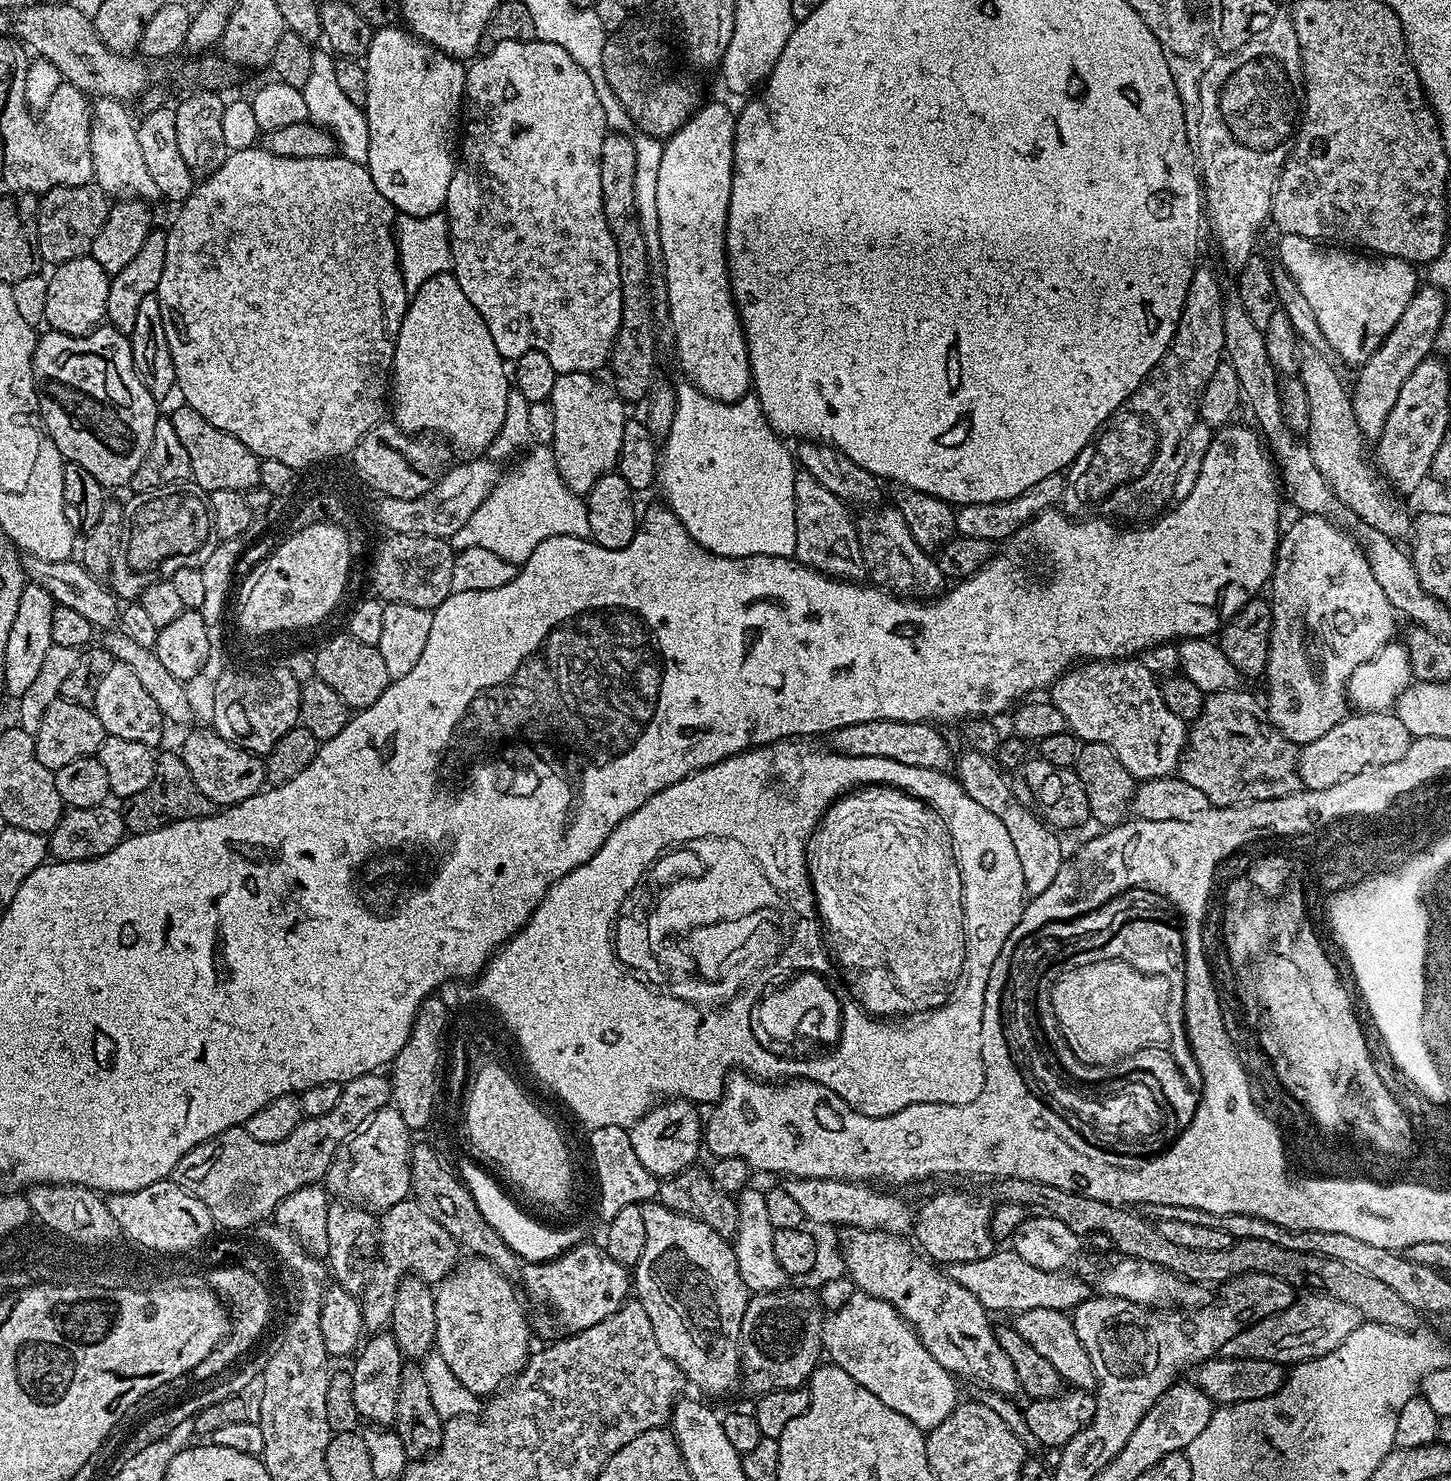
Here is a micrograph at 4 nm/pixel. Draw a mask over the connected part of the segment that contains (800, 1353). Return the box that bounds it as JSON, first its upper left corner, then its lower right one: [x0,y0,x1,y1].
[742,1286,826,1394]

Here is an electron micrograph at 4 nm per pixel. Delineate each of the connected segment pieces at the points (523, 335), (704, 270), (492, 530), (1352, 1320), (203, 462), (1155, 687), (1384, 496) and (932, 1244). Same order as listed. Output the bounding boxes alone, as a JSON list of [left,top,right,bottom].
[[446,39,622,374],[658,104,752,404],[450,444,590,566],[1222,1294,1362,1366],[171,406,260,494],[1050,658,1186,782],[1299,348,1412,540],[914,1192,994,1265]]

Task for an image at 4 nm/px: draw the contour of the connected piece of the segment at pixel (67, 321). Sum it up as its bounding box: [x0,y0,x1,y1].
[44,254,110,336]

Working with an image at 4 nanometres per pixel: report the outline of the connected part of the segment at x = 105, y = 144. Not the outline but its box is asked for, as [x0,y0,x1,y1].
[90,96,161,202]

